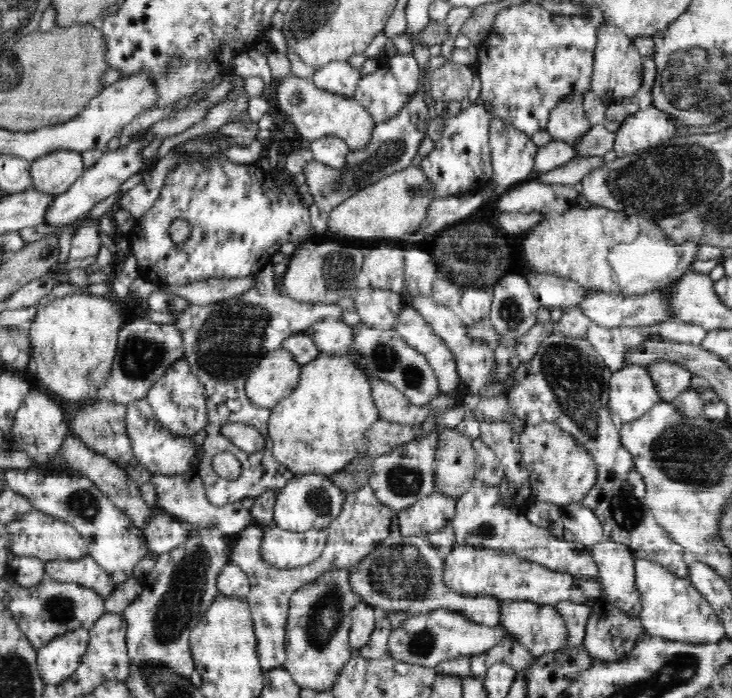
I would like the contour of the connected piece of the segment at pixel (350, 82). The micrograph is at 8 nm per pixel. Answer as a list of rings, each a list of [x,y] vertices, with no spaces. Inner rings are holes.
[[[336,60],[320,67],[313,75],[316,86],[346,98],[353,98],[358,81],[361,78],[360,71],[352,67],[348,61]]]

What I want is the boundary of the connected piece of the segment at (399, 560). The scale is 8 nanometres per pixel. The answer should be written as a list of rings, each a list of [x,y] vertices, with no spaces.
[[[424,542],[422,550],[416,545],[395,545],[376,548],[356,563],[349,574],[349,585],[362,601],[370,606],[380,607],[387,612],[404,612],[410,616],[426,614],[439,608],[460,612],[476,624],[483,626],[498,626],[499,600],[495,595],[458,594],[445,585],[443,578],[445,570],[444,551],[428,546]]]

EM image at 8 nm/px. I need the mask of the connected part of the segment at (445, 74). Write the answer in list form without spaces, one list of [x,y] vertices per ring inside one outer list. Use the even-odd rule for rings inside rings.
[[[452,60],[433,70],[431,75],[431,94],[436,100],[459,100],[466,96],[472,86],[471,66]]]

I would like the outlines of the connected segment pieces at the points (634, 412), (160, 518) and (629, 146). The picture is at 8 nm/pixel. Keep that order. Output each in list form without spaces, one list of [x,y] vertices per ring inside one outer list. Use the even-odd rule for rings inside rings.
[[[627,365],[625,368],[611,374],[610,380],[610,417],[616,420],[617,425],[633,422],[640,419],[648,410],[661,402],[658,388],[654,387],[654,380],[650,377],[650,371],[642,365]]]
[[[155,509],[148,524],[144,524],[143,538],[147,547],[157,555],[174,550],[174,547],[186,540],[190,527],[178,521],[163,509]]]
[[[653,106],[648,110],[636,109],[615,130],[613,150],[622,158],[661,146],[675,136],[675,123],[667,112]]]

